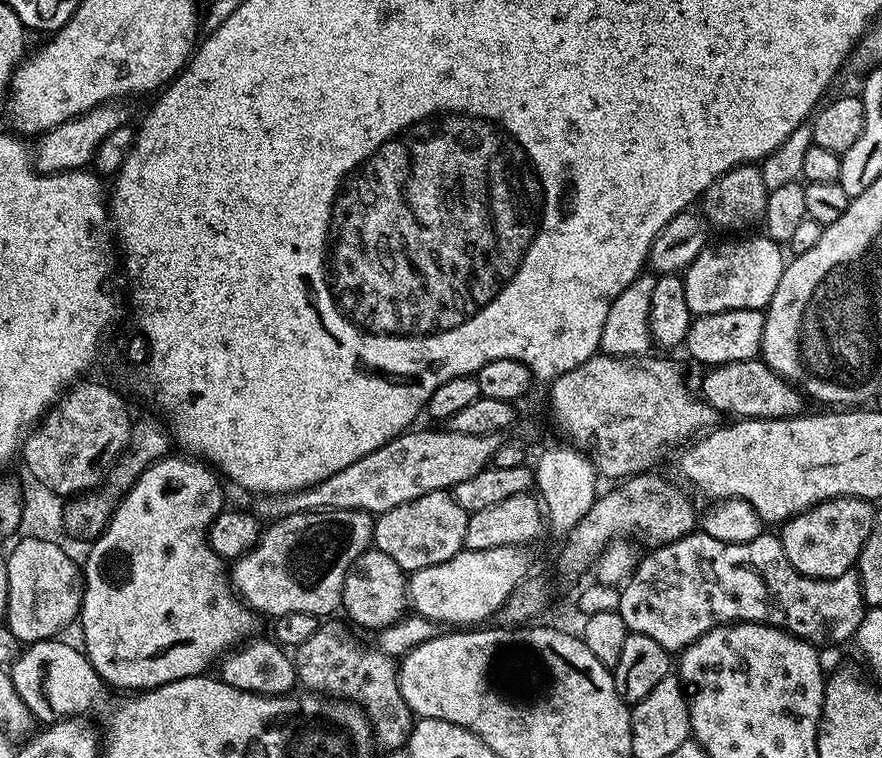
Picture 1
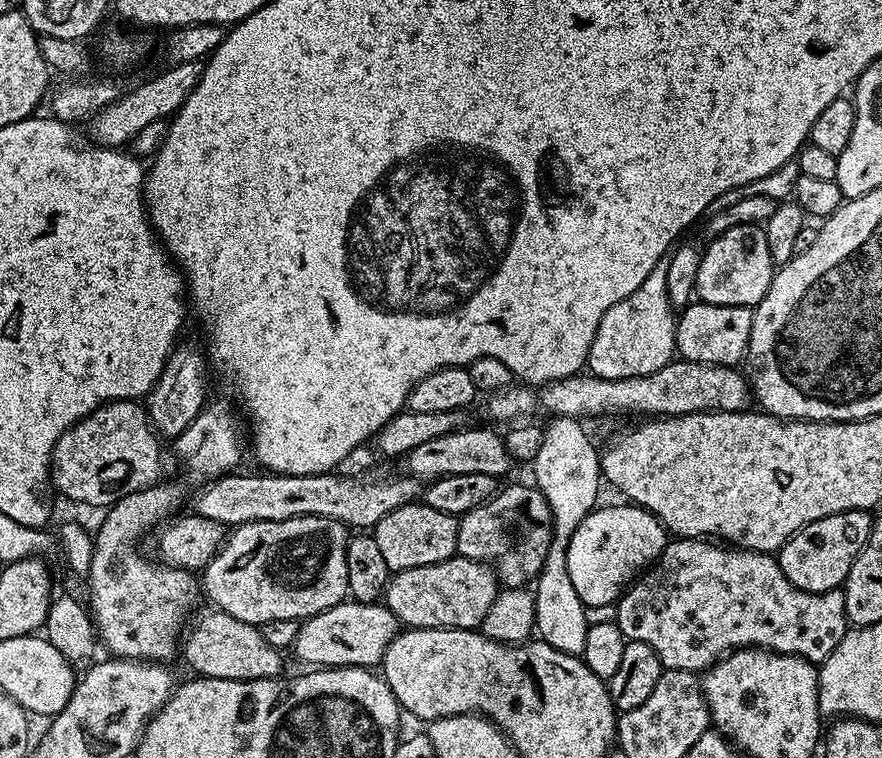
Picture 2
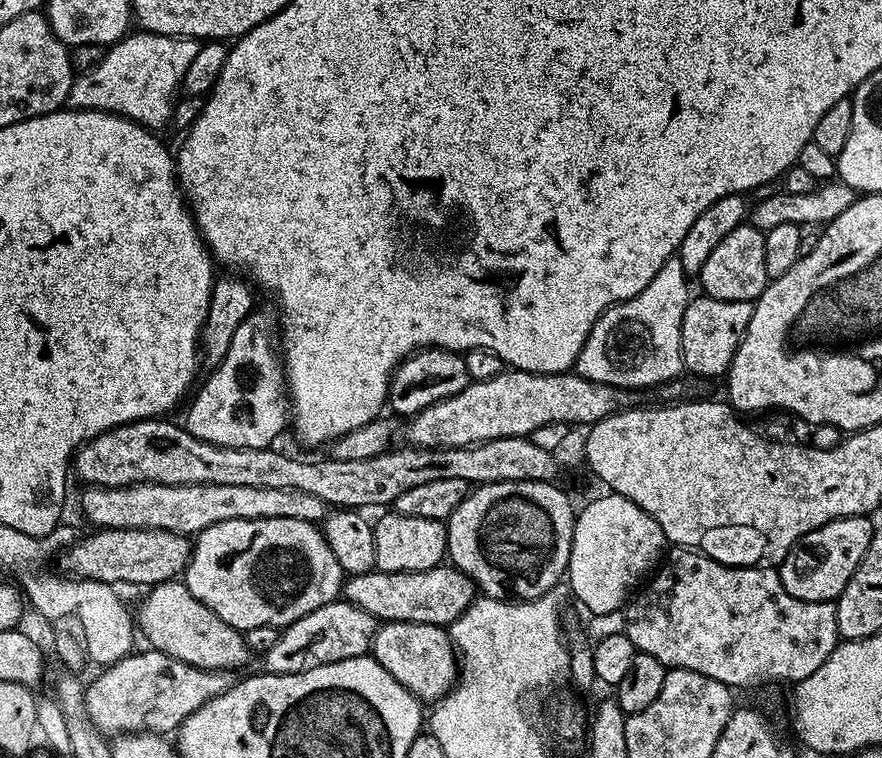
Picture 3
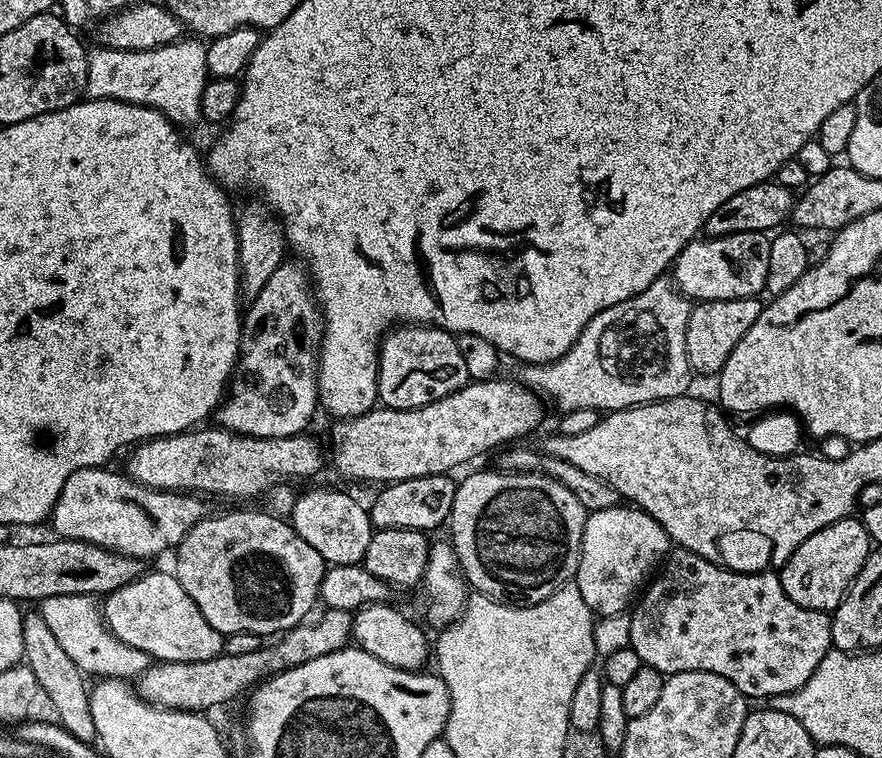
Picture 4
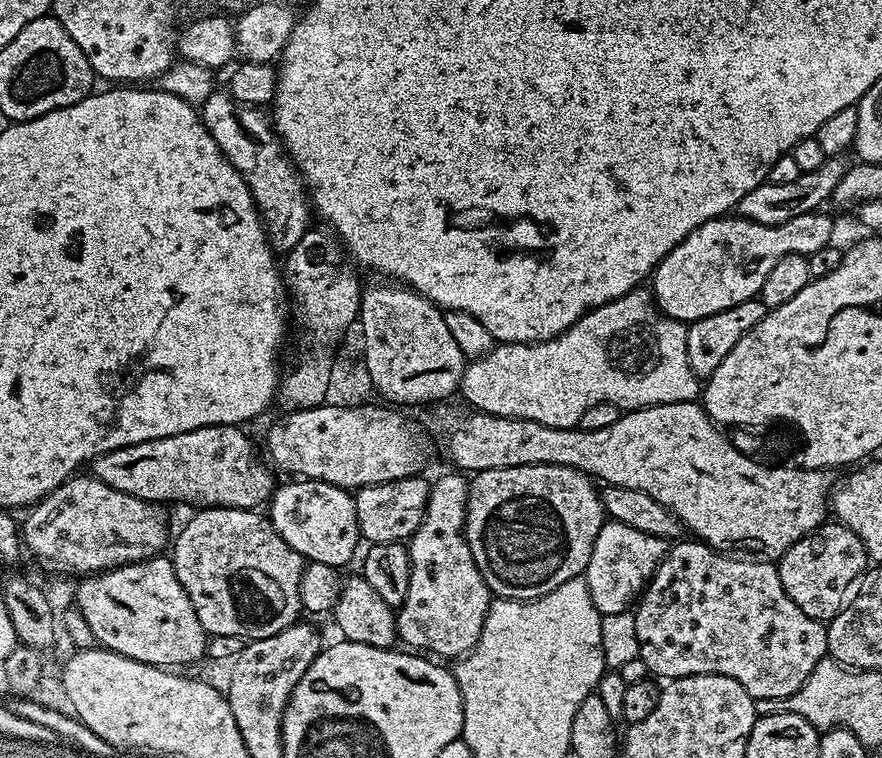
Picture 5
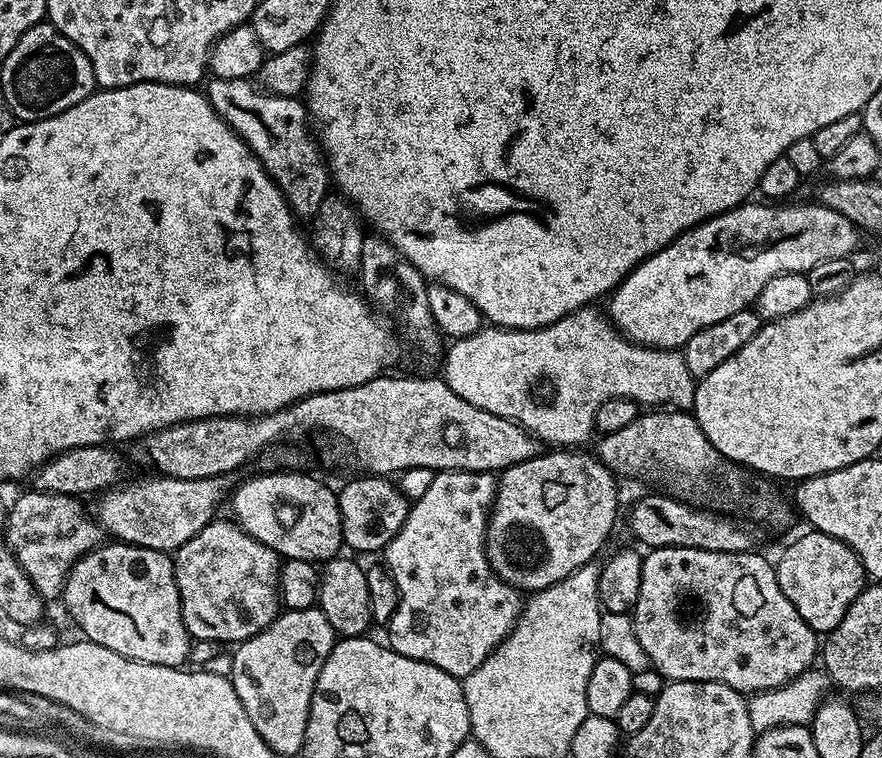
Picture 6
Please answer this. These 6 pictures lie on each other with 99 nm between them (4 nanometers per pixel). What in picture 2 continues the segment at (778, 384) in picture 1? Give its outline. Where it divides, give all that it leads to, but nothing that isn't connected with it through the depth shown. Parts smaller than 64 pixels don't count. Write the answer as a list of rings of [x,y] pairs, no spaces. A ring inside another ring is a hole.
[[[683,358],[673,360],[654,374],[634,378],[603,380],[600,376],[577,374],[565,380],[545,383],[540,404],[553,417],[608,416],[610,414],[642,414],[663,418],[698,412],[742,412],[752,404],[753,392],[748,378],[735,367],[723,364],[690,363]]]

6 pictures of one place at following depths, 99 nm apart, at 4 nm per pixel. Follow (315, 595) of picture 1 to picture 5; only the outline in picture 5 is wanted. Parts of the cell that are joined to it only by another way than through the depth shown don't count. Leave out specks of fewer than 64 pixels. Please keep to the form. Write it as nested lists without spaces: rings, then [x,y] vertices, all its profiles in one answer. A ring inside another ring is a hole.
[[[204,506],[197,512],[200,513],[190,517],[188,525],[177,536],[175,533],[170,559],[178,574],[178,582],[182,582],[204,631],[209,636],[241,636],[247,642],[270,638],[270,634],[278,634],[297,623],[299,616],[296,615],[302,612],[300,583],[306,561],[298,554],[298,550],[282,542],[272,521],[250,508]]]

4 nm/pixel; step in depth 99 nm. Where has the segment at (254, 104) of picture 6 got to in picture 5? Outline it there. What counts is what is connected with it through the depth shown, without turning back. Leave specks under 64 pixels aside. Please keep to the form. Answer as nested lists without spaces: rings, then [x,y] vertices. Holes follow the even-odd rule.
[[[213,90],[210,98],[206,98],[199,109],[199,114],[214,142],[218,142],[224,157],[247,182],[260,212],[260,219],[264,221],[268,243],[280,254],[286,254],[294,246],[298,246],[302,234],[309,230],[308,219],[313,219],[314,216],[310,207],[310,193],[304,187],[304,180],[292,163],[291,156],[285,152],[269,113],[263,107],[236,101],[228,90]]]

